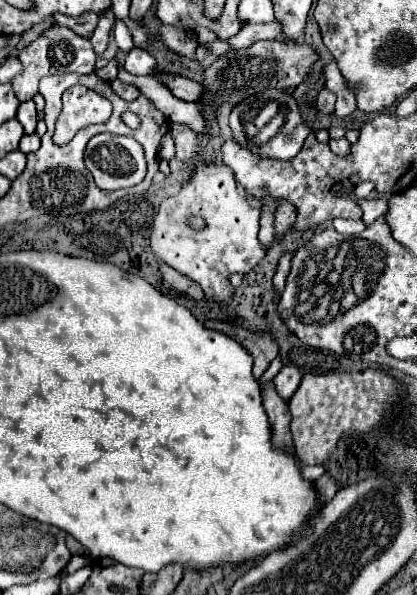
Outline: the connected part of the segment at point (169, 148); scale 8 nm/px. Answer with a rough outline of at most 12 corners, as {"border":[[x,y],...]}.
{"border":[[171,131],[161,139],[161,155],[173,159],[175,143]]}

